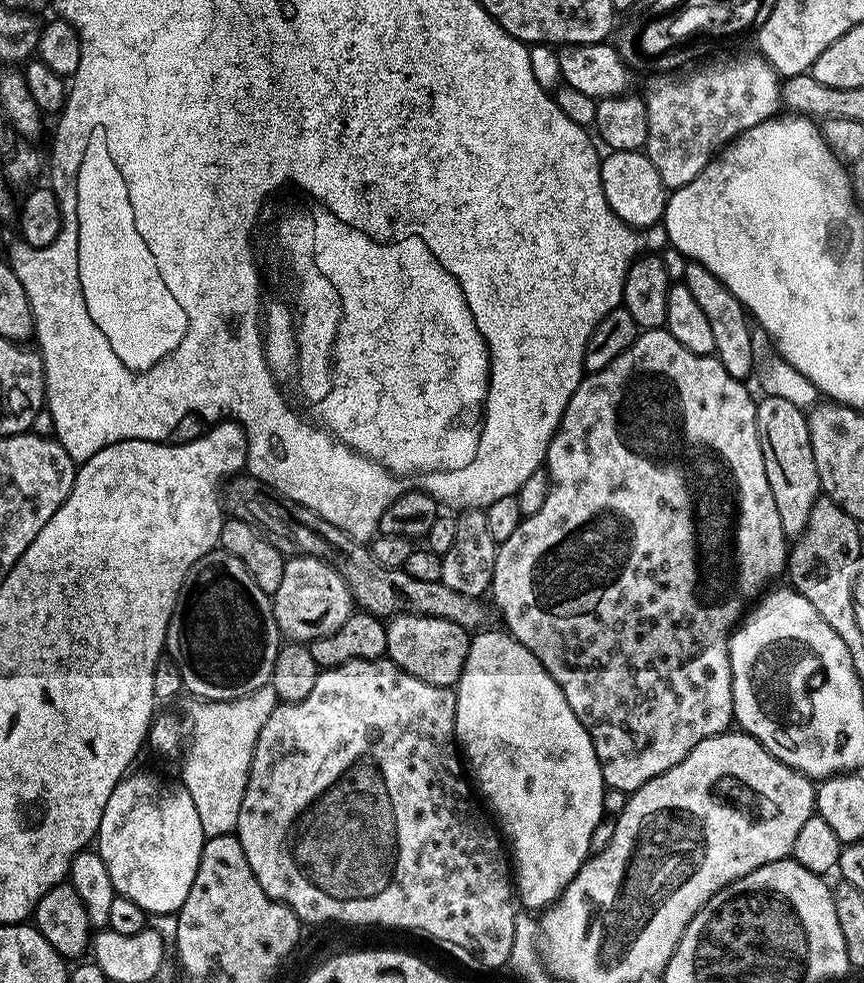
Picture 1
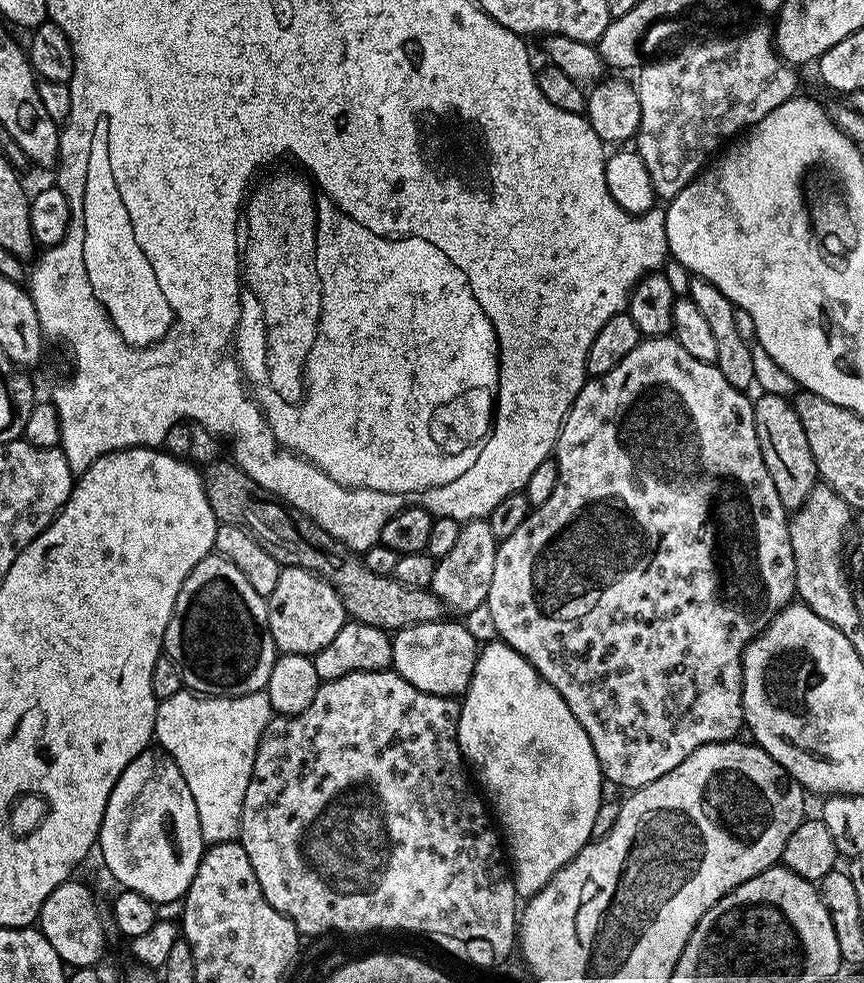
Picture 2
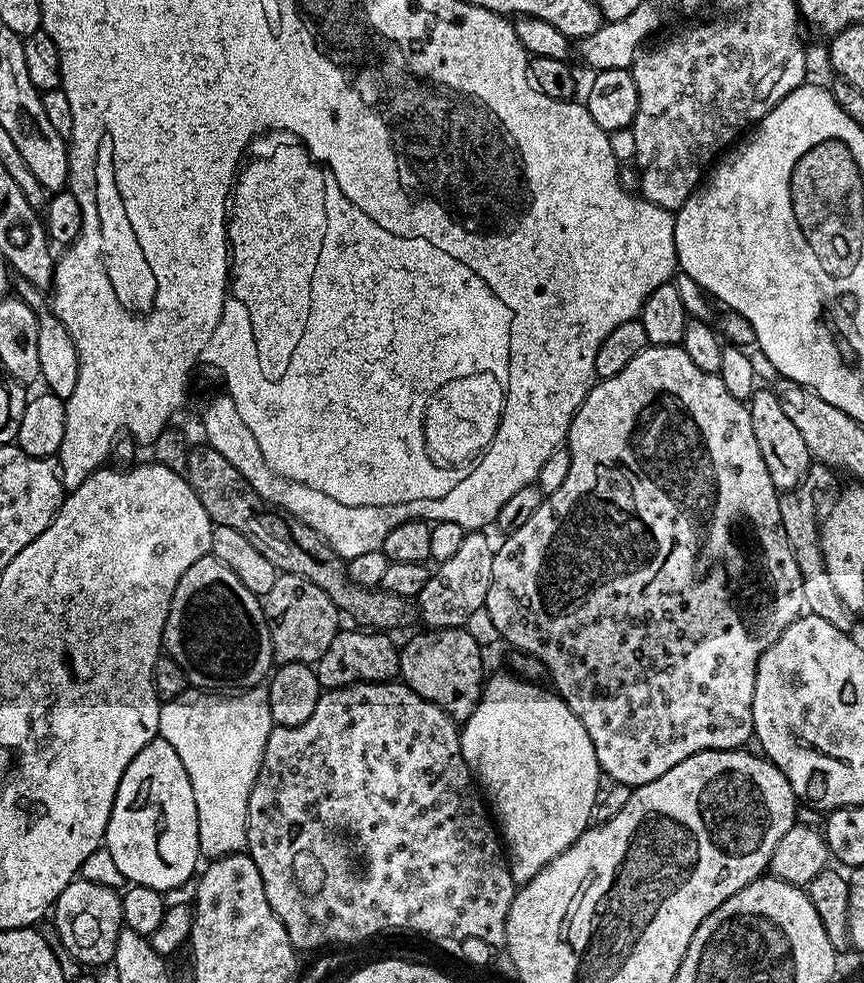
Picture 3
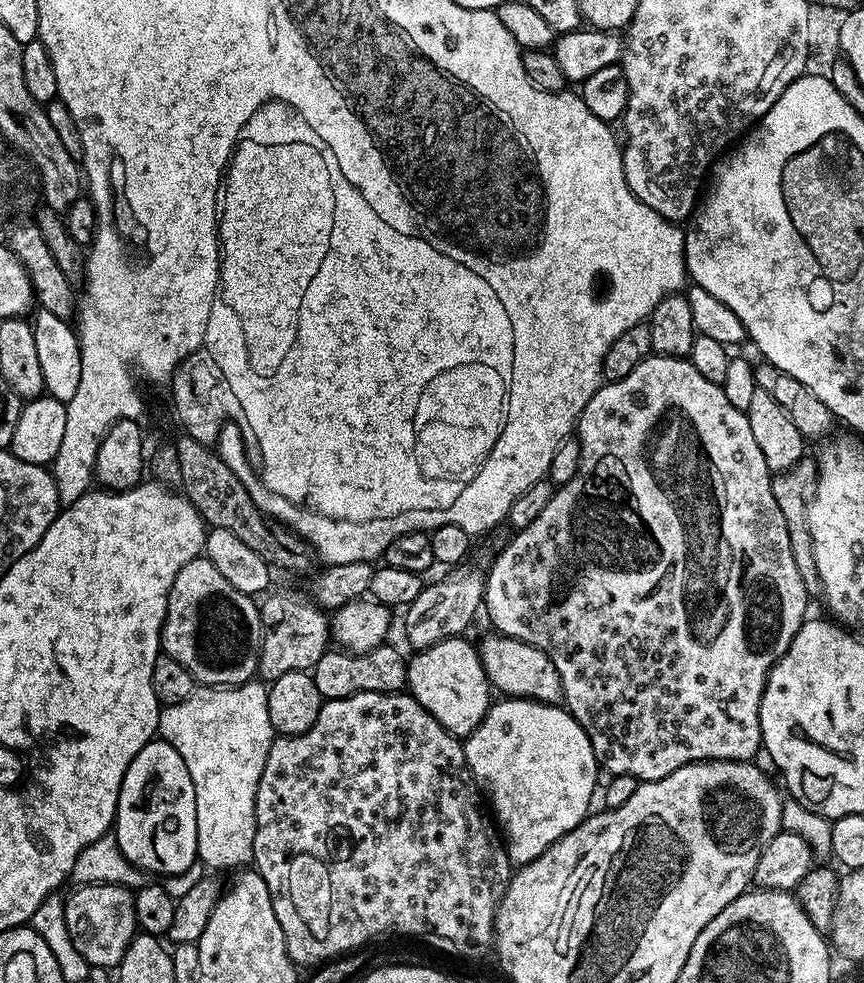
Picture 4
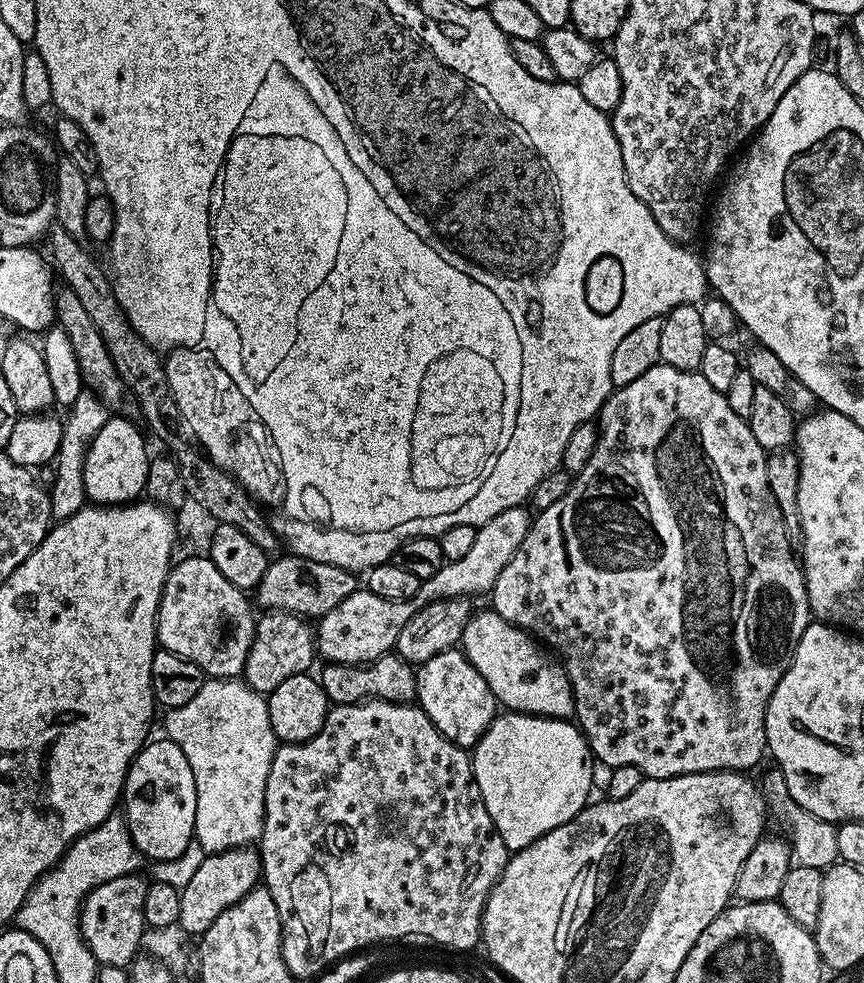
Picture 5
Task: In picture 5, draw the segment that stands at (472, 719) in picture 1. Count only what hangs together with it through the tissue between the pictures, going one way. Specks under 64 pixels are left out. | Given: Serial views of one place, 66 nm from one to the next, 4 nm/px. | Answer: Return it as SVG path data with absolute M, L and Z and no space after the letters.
M505 711L492 721L470 755L482 802L486 802L490 822L494 822L498 834L502 834L502 842L509 853L520 852L542 838L542 834L550 834L550 830L570 822L570 818L577 816L589 803L588 795L594 789L594 757L583 731L571 719L555 720L549 716L531 716L528 712Z

